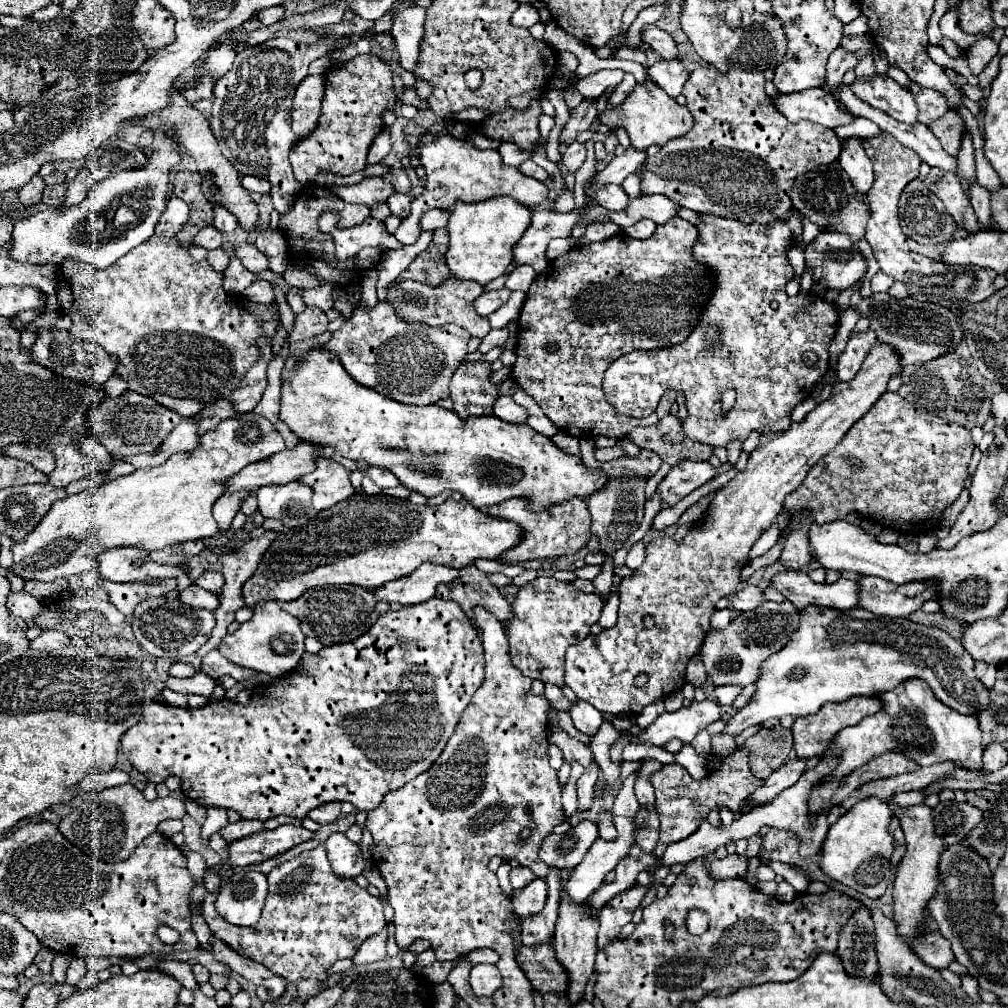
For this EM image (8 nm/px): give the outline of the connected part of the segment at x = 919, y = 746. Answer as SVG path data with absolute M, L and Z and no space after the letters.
M907 679L905 683L897 685L893 691L883 691L881 695L875 695L883 707L871 715L865 717L861 723L841 729L833 743L829 743L827 751L821 755L821 761L825 761L827 755L835 755L835 769L811 789L809 797L809 821L815 823L817 815L823 813L823 809L829 805L829 799L833 799L837 787L845 781L849 773L865 765L869 759L883 755L883 753L901 753L921 767L941 763L945 759L959 761L965 769L981 769L981 731L975 715L961 715L959 711L953 711L949 705L935 699L931 687L923 679Z

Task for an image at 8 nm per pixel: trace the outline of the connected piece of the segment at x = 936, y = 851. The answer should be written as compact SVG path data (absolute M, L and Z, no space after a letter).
M913 805L909 807L901 817L901 827L905 831L905 843L907 843L907 853L903 861L897 867L897 877L895 877L895 891L893 891L893 907L895 907L895 921L897 921L897 931L903 937L913 937L917 935L917 927L923 921L923 913L927 907L927 901L935 895L937 889L937 863L939 855L945 849L943 841L935 835L933 829L933 815L927 805Z

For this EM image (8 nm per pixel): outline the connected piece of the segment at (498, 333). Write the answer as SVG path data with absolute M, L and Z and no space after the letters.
M503 327L503 329L491 329L483 339L481 339L481 345L479 345L479 353L487 353L489 349L493 349L493 347L497 347L497 345L505 345L505 341L507 341L507 335L509 335L509 331L507 331L507 327Z

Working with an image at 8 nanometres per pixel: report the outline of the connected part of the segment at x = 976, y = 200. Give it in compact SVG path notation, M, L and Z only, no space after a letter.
M973 185L971 191L971 203L973 203L973 209L975 209L975 215L979 219L979 227L985 229L985 231L993 231L991 227L991 215L989 215L989 191L981 185Z

